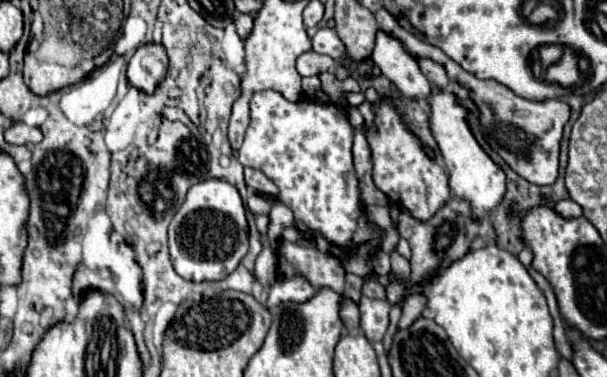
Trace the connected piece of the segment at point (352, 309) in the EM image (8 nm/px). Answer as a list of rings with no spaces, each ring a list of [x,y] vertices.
[[[345,300],[343,306],[341,306],[341,318],[343,318],[347,330],[359,328],[359,308],[357,308],[357,304],[351,302],[351,300]]]

